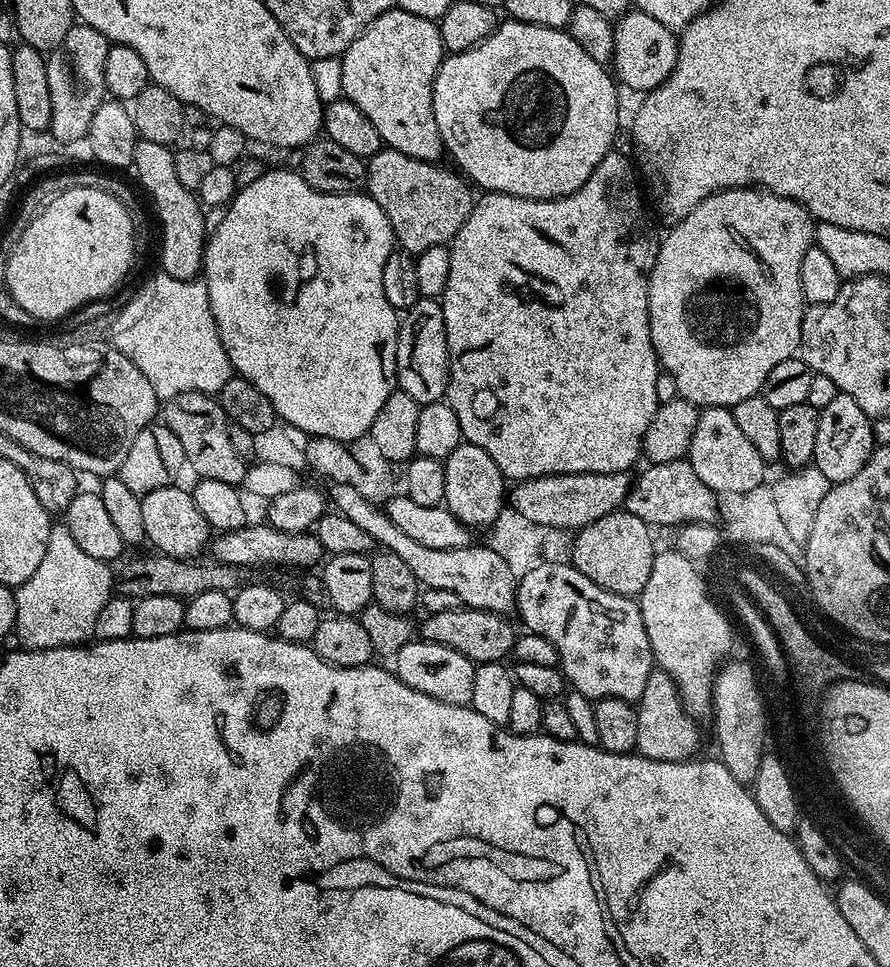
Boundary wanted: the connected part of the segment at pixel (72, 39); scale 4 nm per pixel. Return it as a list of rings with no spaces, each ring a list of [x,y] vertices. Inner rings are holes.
[[[73,23],[58,47],[47,53],[46,78],[50,81],[50,136],[64,144],[83,141],[94,119],[94,110],[106,99],[104,67],[110,42],[88,24]]]

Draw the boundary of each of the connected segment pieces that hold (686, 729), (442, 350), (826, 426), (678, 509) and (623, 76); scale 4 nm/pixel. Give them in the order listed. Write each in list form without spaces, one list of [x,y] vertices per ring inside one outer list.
[[[653,669],[647,679],[646,689],[636,704],[638,718],[637,753],[652,761],[682,761],[691,759],[700,742],[700,732],[695,717],[689,715],[681,702],[676,683],[668,673]]]
[[[422,298],[403,313],[400,321],[400,337],[396,340],[396,378],[399,391],[410,394],[410,398],[414,398],[422,406],[445,399],[448,391],[448,347],[439,299]]]
[[[840,392],[824,408],[819,409],[817,433],[811,463],[826,476],[832,484],[854,478],[870,458],[874,447],[874,420],[858,406],[854,398]]]
[[[686,458],[675,460],[674,462],[666,462],[665,464],[648,464],[645,469],[645,472],[640,477],[638,475],[635,477],[632,491],[629,492],[624,500],[624,508],[627,512],[642,518],[642,522],[646,522],[649,526],[683,526],[693,522],[710,524],[717,519],[717,493],[712,492],[710,486],[706,486],[706,482],[702,482],[702,478],[698,478],[698,474],[694,474],[694,470]]]
[[[629,10],[615,21],[614,24],[614,54],[610,64],[614,69],[614,76],[621,85],[633,88],[639,94],[653,92],[670,74],[678,58],[678,36],[673,29],[662,26],[650,14],[642,14]]]

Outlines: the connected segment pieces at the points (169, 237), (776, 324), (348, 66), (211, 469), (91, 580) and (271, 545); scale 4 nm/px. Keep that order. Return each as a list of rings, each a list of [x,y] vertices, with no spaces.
[[[137,139],[132,168],[140,179],[142,187],[148,191],[156,216],[164,227],[164,237],[160,240],[160,264],[163,275],[179,280],[195,280],[204,267],[204,245],[209,235],[204,225],[205,209],[193,189],[182,186],[174,170],[174,152],[169,145]]]
[[[734,188],[734,194],[725,194],[725,192],[715,192],[713,196],[710,198],[706,198],[702,202],[698,202],[698,206],[694,206],[694,210],[690,210],[690,214],[686,214],[686,218],[684,220],[679,220],[678,223],[671,225],[667,230],[668,237],[663,237],[660,240],[660,249],[658,250],[658,254],[656,255],[656,261],[654,262],[654,266],[652,267],[651,272],[648,273],[648,321],[650,322],[650,338],[652,339],[652,345],[654,346],[654,350],[656,351],[656,359],[660,361],[661,369],[666,373],[667,379],[668,376],[672,379],[672,384],[676,387],[675,395],[682,400],[688,400],[690,403],[699,406],[701,409],[705,408],[731,408],[733,404],[737,404],[738,402],[742,402],[746,398],[750,398],[751,396],[757,395],[763,389],[764,383],[766,382],[766,374],[770,374],[770,370],[774,370],[774,366],[778,366],[778,362],[786,362],[787,360],[793,359],[799,353],[800,350],[800,339],[802,338],[802,318],[804,317],[805,303],[804,298],[798,298],[798,294],[796,294],[796,300],[788,300],[788,298],[784,298],[784,296],[780,296],[780,292],[776,292],[774,290],[774,284],[772,282],[776,282],[776,278],[772,276],[772,272],[770,272],[770,268],[768,268],[768,264],[764,262],[764,258],[760,256],[760,252],[748,242],[748,238],[746,236],[742,236],[740,232],[736,232],[736,230],[732,230],[732,226],[730,226],[730,230],[726,228],[726,224],[728,224],[728,218],[748,218],[748,216],[756,216],[756,212],[770,212],[770,206],[772,204],[768,204],[768,202],[762,202],[762,200],[776,200],[780,197],[780,202],[784,204],[782,208],[784,208],[784,218],[788,216],[788,220],[802,220],[802,232],[804,232],[804,242],[814,242],[814,221],[811,216],[804,209],[804,207],[798,202],[794,202],[790,198],[786,198],[785,196],[779,196],[778,194],[774,194],[774,198],[772,198],[772,192],[768,192],[767,194],[754,194],[754,188]]]
[[[393,6],[389,12],[382,13],[375,22],[369,24],[366,31],[344,51],[340,60],[343,99],[354,102],[354,106],[358,106],[358,110],[362,110],[366,118],[370,118],[374,130],[378,130],[381,141],[387,147],[402,154],[410,154],[410,158],[439,161],[445,151],[442,138],[438,134],[438,122],[434,122],[432,87],[445,55],[437,21],[418,18],[418,14],[410,14]]]
[[[206,392],[174,394],[174,398],[163,401],[162,423],[182,442],[184,462],[202,480],[243,485],[246,460],[234,450],[230,442],[230,421],[222,410],[219,399]]]
[[[62,522],[53,523],[52,533],[46,542],[46,554],[38,562],[38,570],[26,578],[15,589],[16,593],[16,626],[15,633],[21,639],[24,650],[50,650],[51,648],[70,648],[83,645],[93,639],[94,621],[102,611],[102,606],[114,595],[113,565],[107,560],[90,558],[78,547],[78,542],[70,538],[70,530]]]
[[[249,522],[233,532],[219,533],[211,541],[211,552],[211,559],[217,564],[234,564],[237,568],[249,570],[255,570],[262,564],[281,564],[284,568],[312,570],[316,568],[314,567],[315,564],[318,563],[317,565],[319,565],[326,556],[318,538],[311,531],[286,533],[272,527],[267,522],[261,522],[261,524]]]

